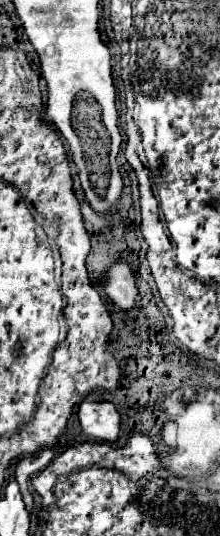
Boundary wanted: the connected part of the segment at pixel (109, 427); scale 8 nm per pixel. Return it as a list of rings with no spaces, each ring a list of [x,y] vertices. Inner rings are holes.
[[[99,397],[85,399],[79,407],[79,423],[83,433],[91,439],[103,443],[115,443],[119,439],[121,415],[109,401],[103,401]]]

